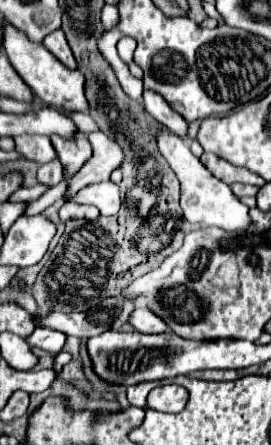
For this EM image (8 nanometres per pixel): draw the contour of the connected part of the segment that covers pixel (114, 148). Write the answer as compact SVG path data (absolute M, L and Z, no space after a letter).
M92 132L88 134L88 140L94 148L92 158L68 180L66 196L64 200L70 200L78 190L84 186L104 182L110 178L110 174L122 166L124 162L124 148L104 132Z

